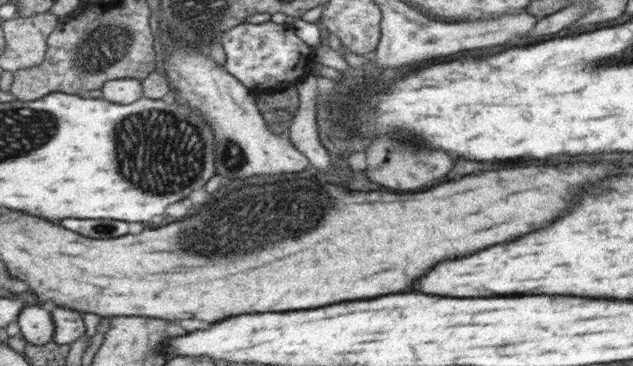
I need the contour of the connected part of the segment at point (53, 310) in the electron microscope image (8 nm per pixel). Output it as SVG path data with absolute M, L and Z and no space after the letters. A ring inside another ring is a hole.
M55 305L50 306L50 313L55 325L52 341L56 344L72 344L79 337L85 335L83 313Z

